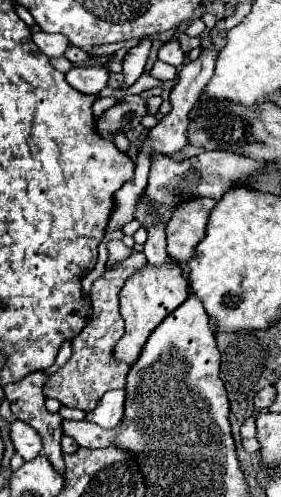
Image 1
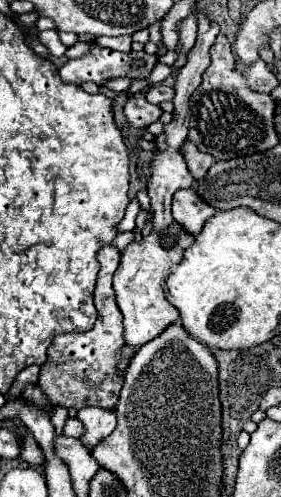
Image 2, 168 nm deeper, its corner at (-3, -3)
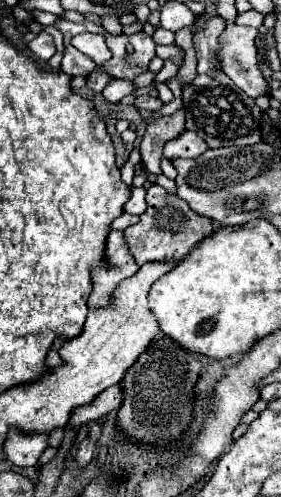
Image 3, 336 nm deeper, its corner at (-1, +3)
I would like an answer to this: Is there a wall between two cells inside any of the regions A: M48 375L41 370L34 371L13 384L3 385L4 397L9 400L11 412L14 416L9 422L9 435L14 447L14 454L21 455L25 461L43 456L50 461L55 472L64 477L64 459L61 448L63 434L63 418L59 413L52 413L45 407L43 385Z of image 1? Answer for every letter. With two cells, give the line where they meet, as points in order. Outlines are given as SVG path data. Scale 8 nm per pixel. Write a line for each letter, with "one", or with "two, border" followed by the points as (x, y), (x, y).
A: two, border (14, 418), (26, 422), (39, 435), (41, 438), (39, 455)

